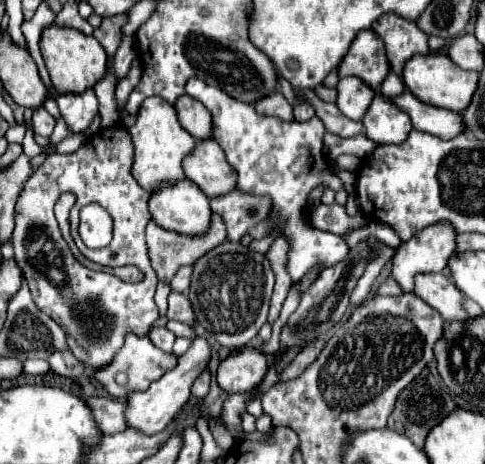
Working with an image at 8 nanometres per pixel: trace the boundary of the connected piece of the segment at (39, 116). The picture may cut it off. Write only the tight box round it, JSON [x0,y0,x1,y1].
[32,108,56,136]

